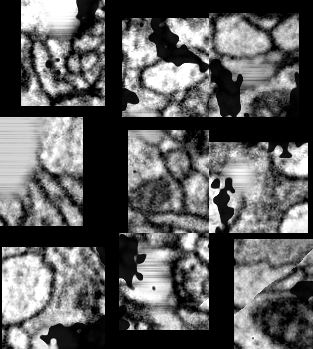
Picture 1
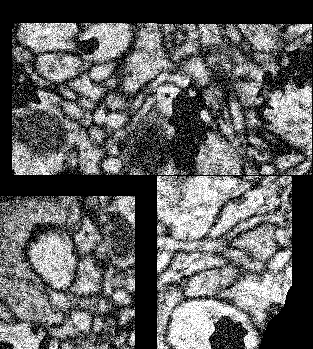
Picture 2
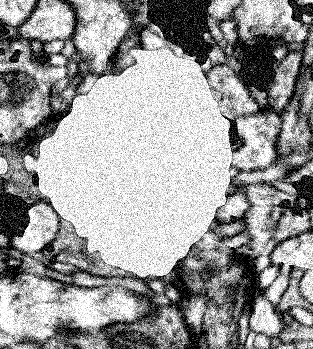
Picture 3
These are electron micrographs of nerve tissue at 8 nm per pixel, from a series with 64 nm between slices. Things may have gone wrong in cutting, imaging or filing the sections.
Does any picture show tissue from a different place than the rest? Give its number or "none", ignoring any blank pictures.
none

